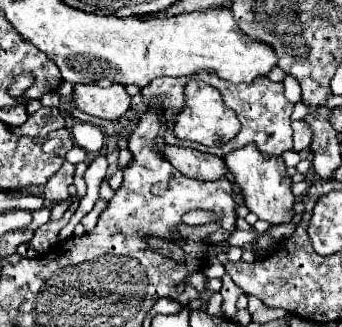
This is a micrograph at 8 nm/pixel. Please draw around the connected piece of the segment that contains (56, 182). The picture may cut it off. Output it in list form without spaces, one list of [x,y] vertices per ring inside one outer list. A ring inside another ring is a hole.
[[[65,162],[61,166],[61,170],[54,174],[45,186],[17,188],[17,194],[35,194],[35,196],[51,200],[51,202],[66,200],[68,199],[67,186],[73,182],[73,176],[75,176],[75,166]]]

